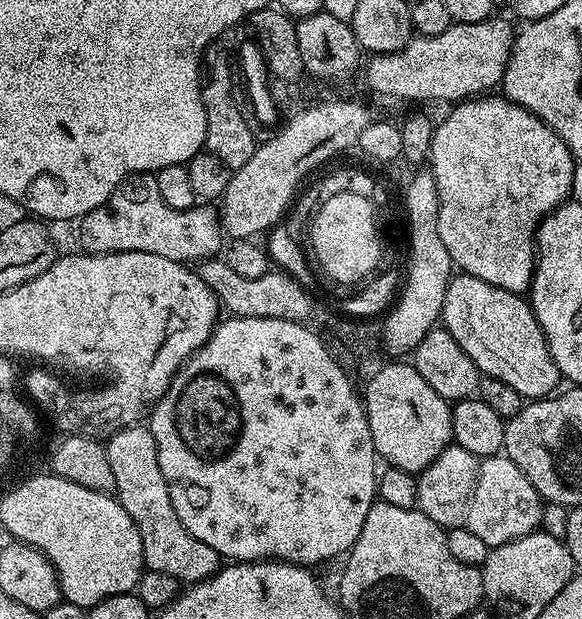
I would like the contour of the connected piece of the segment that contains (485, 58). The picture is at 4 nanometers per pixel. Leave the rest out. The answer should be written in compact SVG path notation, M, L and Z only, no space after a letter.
M497 17L481 22L454 22L439 36L414 36L399 52L372 55L363 66L366 84L385 98L406 98L409 102L456 104L492 91L489 89L500 83L507 68L515 37L514 27Z

